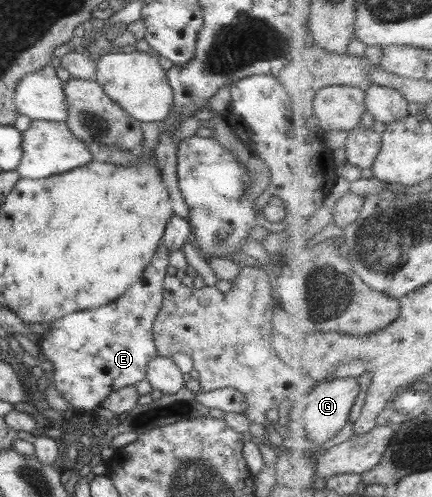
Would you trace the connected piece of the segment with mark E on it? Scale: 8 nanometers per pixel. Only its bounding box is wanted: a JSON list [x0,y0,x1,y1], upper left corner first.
[40,244,169,411]

